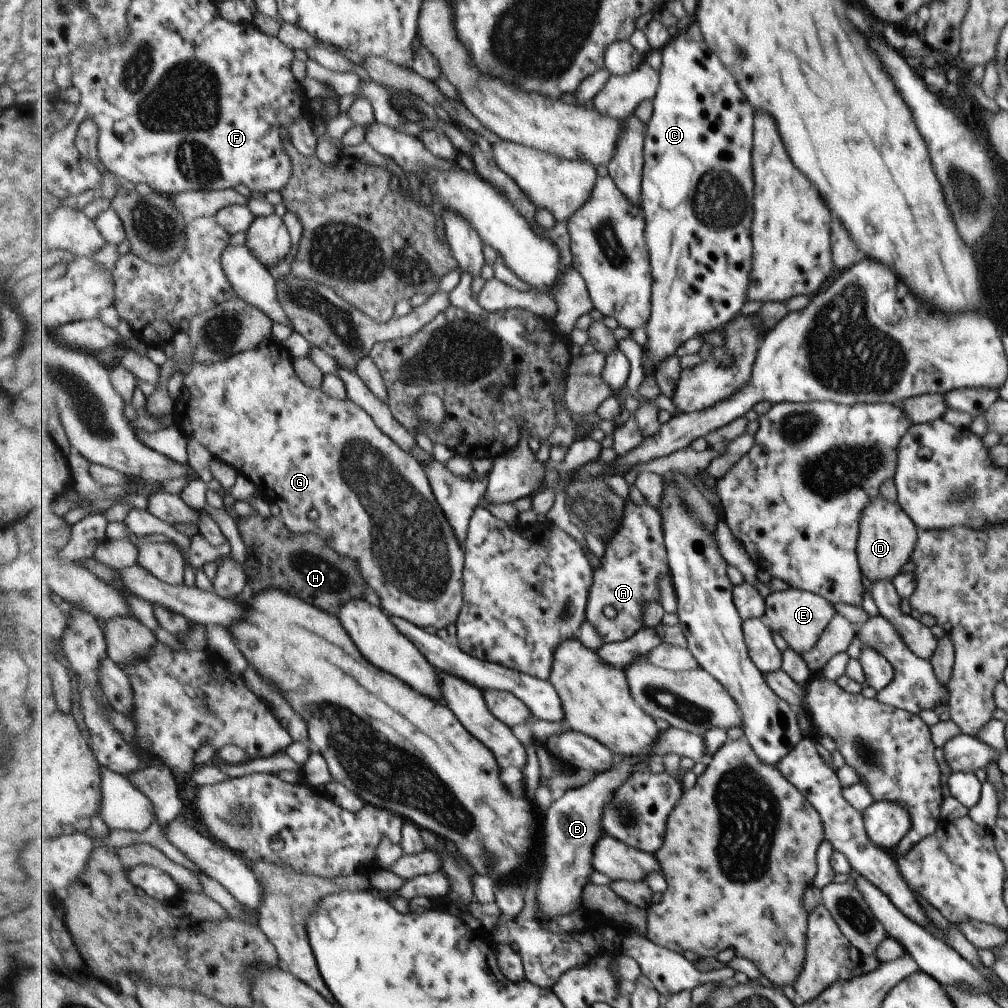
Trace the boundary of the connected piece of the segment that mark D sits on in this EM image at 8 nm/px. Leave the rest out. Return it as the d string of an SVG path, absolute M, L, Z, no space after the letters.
M880 494L871 498L863 508L858 526L858 559L863 576L873 584L877 580L895 578L903 564L909 560L917 538L917 530L911 519L896 502L887 502Z

